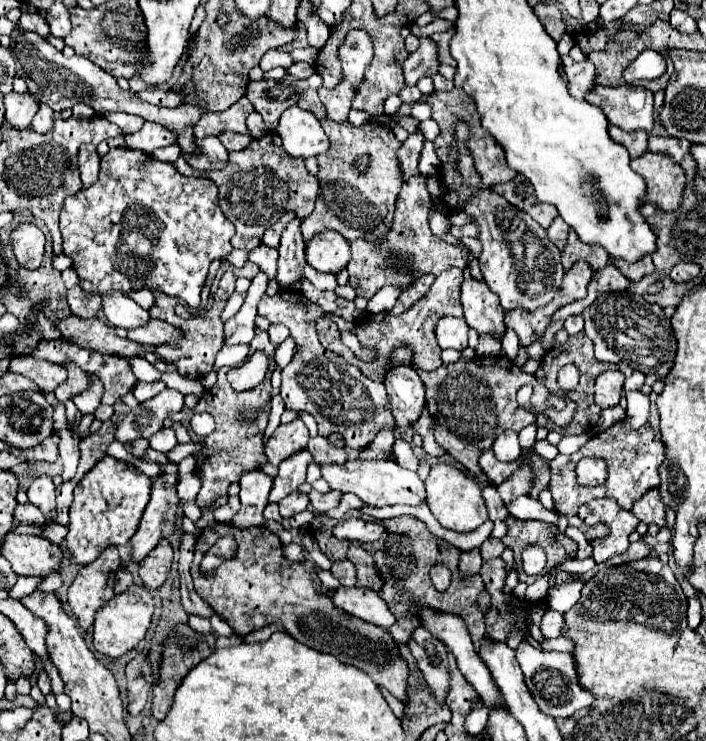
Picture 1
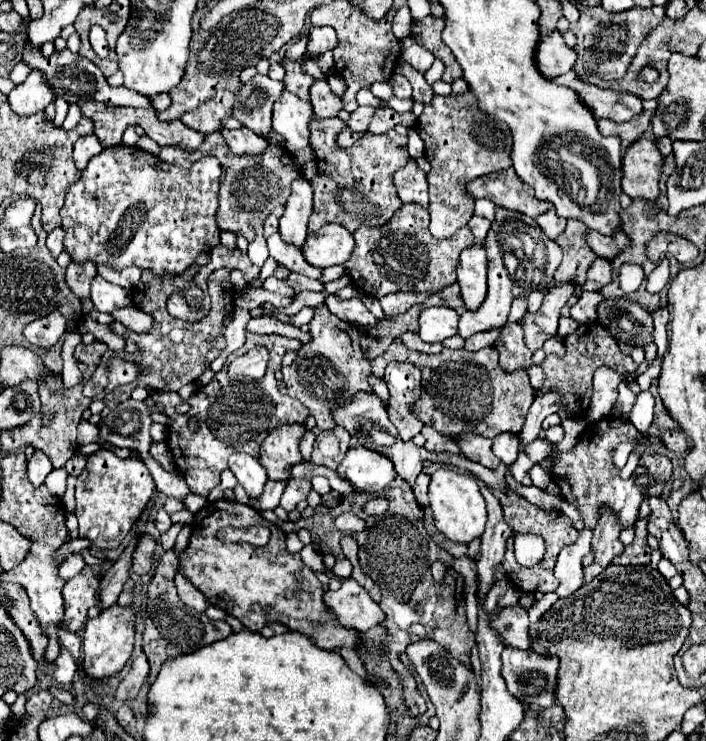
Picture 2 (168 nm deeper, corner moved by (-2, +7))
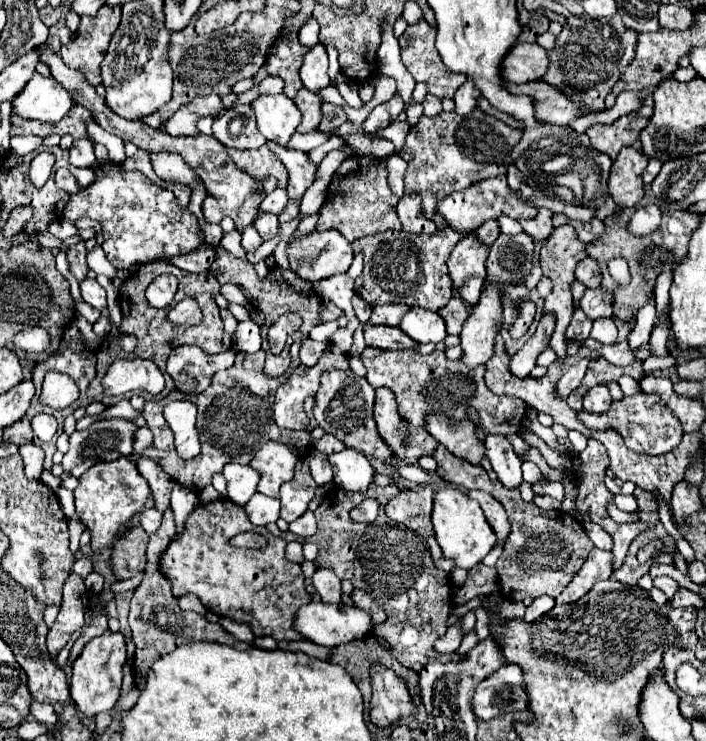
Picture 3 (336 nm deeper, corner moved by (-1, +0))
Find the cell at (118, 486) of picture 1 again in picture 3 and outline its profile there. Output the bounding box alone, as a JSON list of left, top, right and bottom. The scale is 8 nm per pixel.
[74,458,150,552]

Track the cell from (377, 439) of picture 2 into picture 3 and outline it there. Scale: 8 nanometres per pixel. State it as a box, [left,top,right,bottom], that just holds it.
[314,370,394,462]

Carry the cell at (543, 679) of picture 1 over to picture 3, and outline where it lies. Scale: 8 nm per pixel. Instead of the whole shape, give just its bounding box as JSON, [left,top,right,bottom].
[472,666,528,720]

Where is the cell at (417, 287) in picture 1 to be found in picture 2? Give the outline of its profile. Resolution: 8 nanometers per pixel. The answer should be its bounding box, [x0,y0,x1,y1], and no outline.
[379,291,429,315]

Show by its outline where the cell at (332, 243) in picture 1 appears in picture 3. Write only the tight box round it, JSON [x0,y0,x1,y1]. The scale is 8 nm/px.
[286,230,354,282]

